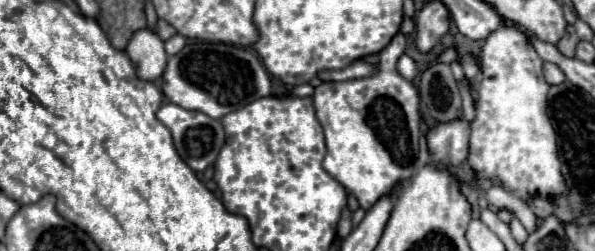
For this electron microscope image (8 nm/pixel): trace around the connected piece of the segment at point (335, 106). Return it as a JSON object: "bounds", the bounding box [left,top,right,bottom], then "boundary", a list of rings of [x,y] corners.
{"bounds":[312,33,420,209],"boundary":[[[402,33],[394,35],[394,39],[388,43],[386,49],[380,51],[380,63],[374,75],[350,79],[342,83],[320,83],[314,89],[312,101],[316,119],[320,121],[326,137],[326,157],[324,157],[324,169],[346,187],[346,191],[354,193],[362,209],[370,209],[378,197],[390,193],[396,195],[398,185],[410,177],[416,175],[418,167],[418,143],[420,143],[420,99],[418,89],[412,81],[404,79],[396,63],[400,55],[406,49],[406,37]]]}

